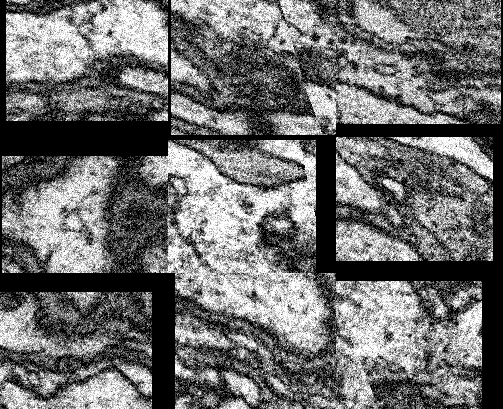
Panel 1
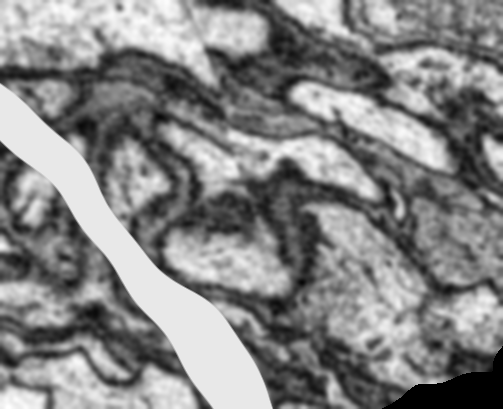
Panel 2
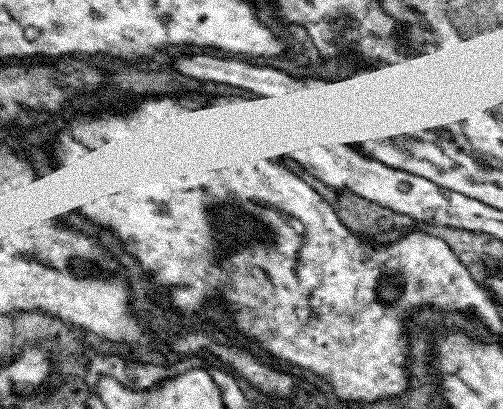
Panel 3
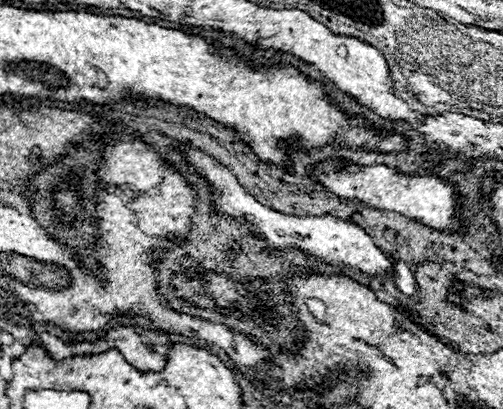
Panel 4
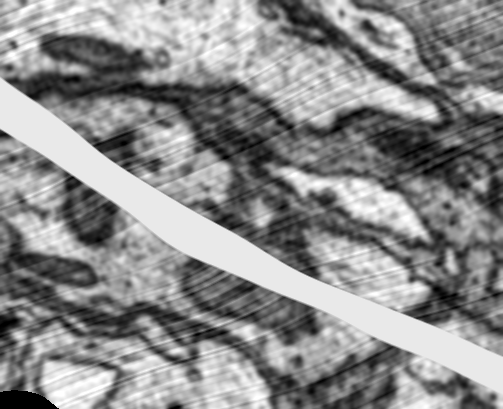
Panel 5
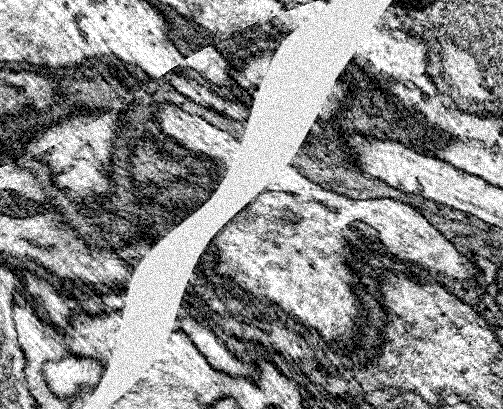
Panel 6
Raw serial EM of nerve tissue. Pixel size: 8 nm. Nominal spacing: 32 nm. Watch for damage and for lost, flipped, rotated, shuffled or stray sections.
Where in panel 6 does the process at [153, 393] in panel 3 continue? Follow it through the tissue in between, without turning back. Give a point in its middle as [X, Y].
[179, 380]

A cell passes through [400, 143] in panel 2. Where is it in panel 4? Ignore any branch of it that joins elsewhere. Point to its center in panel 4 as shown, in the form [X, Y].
[425, 198]

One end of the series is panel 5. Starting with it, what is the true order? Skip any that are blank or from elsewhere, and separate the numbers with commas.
5, 4, 2, 6, 1, 3

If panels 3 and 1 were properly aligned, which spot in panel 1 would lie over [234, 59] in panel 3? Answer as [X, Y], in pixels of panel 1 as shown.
[148, 66]

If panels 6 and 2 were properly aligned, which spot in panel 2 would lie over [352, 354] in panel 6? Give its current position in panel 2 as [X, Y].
[298, 331]

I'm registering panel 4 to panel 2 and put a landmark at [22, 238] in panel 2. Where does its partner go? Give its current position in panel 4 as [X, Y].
[59, 247]

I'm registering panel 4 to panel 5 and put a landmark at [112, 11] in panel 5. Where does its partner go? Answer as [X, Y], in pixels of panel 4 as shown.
[58, 27]

